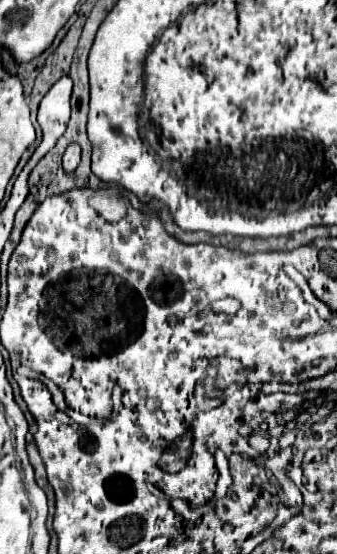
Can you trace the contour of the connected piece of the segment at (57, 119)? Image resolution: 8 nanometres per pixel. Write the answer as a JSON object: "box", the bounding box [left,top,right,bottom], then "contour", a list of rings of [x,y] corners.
{"box":[37,76,73,132],"contour":[[[63,76],[43,96],[37,116],[37,122],[43,132],[65,132],[71,116],[71,104],[69,104],[71,90],[73,90],[73,80],[69,76]]]}

